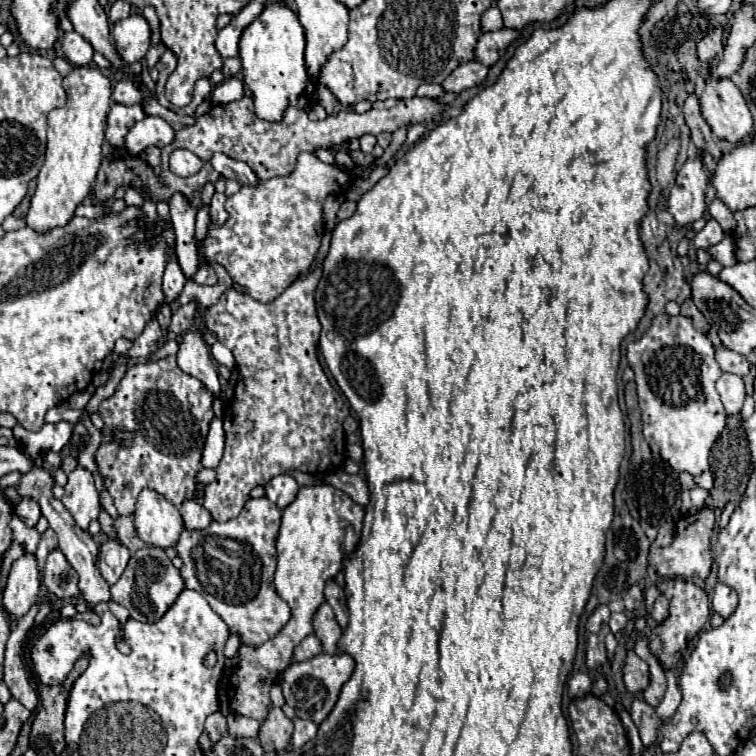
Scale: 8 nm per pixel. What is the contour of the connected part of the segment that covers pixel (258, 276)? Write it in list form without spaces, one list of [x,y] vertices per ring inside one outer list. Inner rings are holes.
[[[301,152],[297,158],[297,166],[289,176],[283,178],[271,178],[265,182],[259,182],[257,188],[243,186],[237,194],[227,198],[227,212],[229,220],[223,226],[209,226],[209,234],[203,240],[203,256],[207,260],[215,260],[233,278],[235,284],[243,286],[247,294],[259,302],[273,302],[287,286],[291,286],[301,274],[309,270],[313,264],[317,250],[321,246],[323,238],[323,202],[329,194],[345,194],[351,186],[349,174],[339,170],[335,164],[327,166],[323,164],[315,154]]]

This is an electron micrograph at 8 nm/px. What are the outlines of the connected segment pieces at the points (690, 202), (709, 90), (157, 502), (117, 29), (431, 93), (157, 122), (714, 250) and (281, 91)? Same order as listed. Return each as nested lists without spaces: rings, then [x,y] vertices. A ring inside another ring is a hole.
[[[697,152],[677,172],[677,182],[669,194],[667,210],[673,214],[677,226],[689,226],[703,216],[707,184],[709,174],[703,166],[701,152]]]
[[[705,80],[705,84],[701,94],[703,118],[719,140],[741,142],[751,134],[753,118],[739,88],[731,80]]]
[[[143,490],[137,498],[135,510],[137,536],[157,548],[171,548],[177,544],[179,534],[185,530],[179,510],[153,490]]]
[[[131,14],[125,20],[113,24],[113,46],[123,62],[135,62],[145,58],[151,48],[149,24],[141,14]]]
[[[421,84],[417,90],[419,98],[437,98],[441,94],[445,94],[445,90],[439,84]]]
[[[145,116],[125,136],[125,144],[131,154],[141,154],[147,146],[167,146],[175,138],[175,130],[159,116]]]
[[[727,234],[719,244],[709,248],[709,254],[721,262],[723,266],[735,266],[737,264],[737,250],[735,250],[735,242],[733,238]]]
[[[269,2],[265,10],[243,30],[239,40],[239,58],[241,58],[241,72],[243,82],[249,88],[255,104],[255,116],[267,122],[279,122],[287,110],[287,106],[295,106],[305,110],[311,102],[315,102],[315,80],[307,74],[305,66],[305,34],[299,18],[293,10],[289,10],[281,2]]]

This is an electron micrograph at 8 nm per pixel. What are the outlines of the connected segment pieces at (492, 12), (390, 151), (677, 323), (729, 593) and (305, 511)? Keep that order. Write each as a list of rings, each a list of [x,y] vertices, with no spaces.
[[[487,8],[487,10],[481,14],[481,26],[483,26],[483,32],[501,30],[501,28],[503,28],[501,12],[499,12],[497,8]]]
[[[401,126],[399,130],[393,132],[393,142],[391,142],[391,146],[385,150],[385,154],[383,154],[377,162],[373,162],[373,166],[383,166],[383,164],[387,164],[387,160],[393,158],[393,154],[401,148],[401,144],[403,144],[403,140],[405,140],[405,136],[407,136],[407,130],[409,130],[409,126]]]
[[[659,314],[653,318],[653,324],[645,332],[645,336],[629,344],[627,360],[635,372],[639,408],[643,418],[643,436],[651,446],[651,450],[659,452],[659,456],[667,460],[677,474],[689,472],[695,476],[709,470],[711,448],[719,438],[721,430],[725,428],[725,418],[727,418],[723,404],[719,400],[719,392],[715,390],[715,382],[723,372],[715,362],[711,340],[693,326],[691,318],[685,318],[681,314],[679,316]]]
[[[717,582],[711,606],[713,606],[713,612],[721,614],[723,618],[729,618],[737,608],[737,592],[733,588],[729,588],[727,584]]]
[[[329,484],[303,486],[297,498],[283,510],[281,528],[277,536],[277,570],[273,576],[275,590],[291,606],[291,620],[287,626],[269,642],[259,648],[239,648],[241,662],[231,676],[231,708],[237,714],[265,720],[271,700],[269,688],[281,672],[291,664],[293,648],[309,634],[313,634],[311,618],[321,606],[323,588],[329,578],[333,578],[343,564],[343,556],[355,550],[361,536],[363,508],[357,506],[349,494],[337,490]]]

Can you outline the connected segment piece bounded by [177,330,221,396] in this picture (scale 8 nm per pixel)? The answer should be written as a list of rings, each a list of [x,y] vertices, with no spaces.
[[[187,330],[181,336],[179,352],[177,352],[177,366],[185,374],[199,378],[211,394],[215,394],[215,396],[221,394],[219,376],[211,364],[211,356],[209,356],[209,350],[207,350],[207,344],[205,344],[201,332]]]

